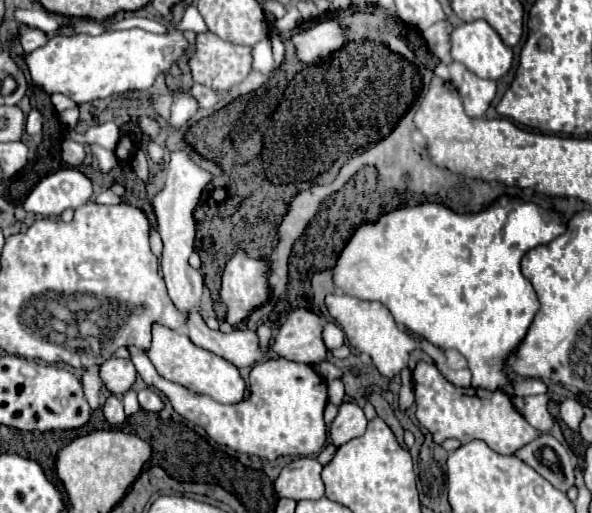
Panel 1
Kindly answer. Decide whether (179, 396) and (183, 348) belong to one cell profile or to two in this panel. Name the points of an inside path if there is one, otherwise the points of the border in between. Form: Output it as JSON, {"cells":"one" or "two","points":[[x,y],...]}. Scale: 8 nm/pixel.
{"cells":"two","points":[[145,351],[160,376],[163,376],[166,380],[176,382],[180,386],[184,386],[190,392],[210,396],[212,400],[219,402]]}

